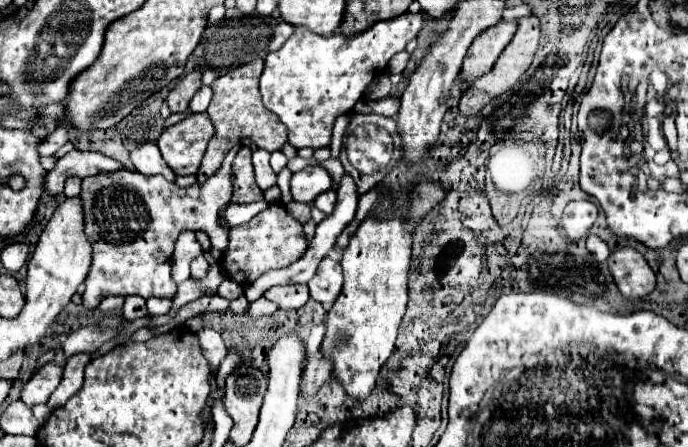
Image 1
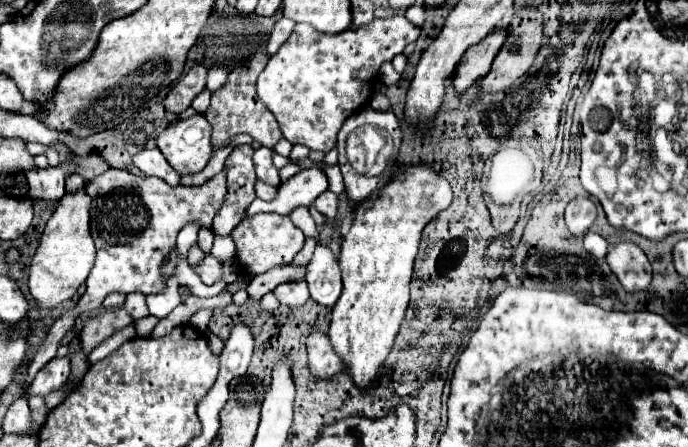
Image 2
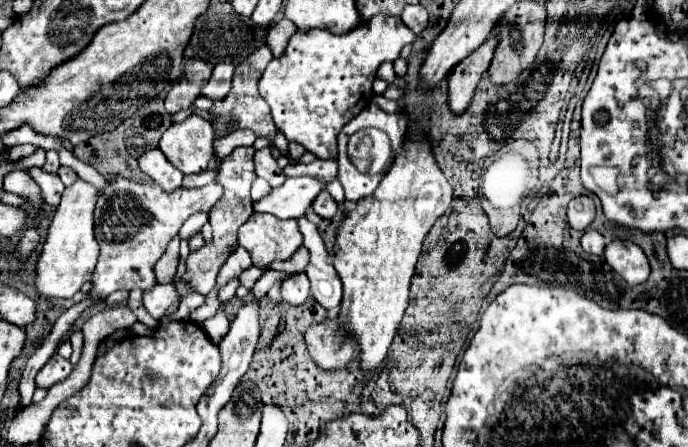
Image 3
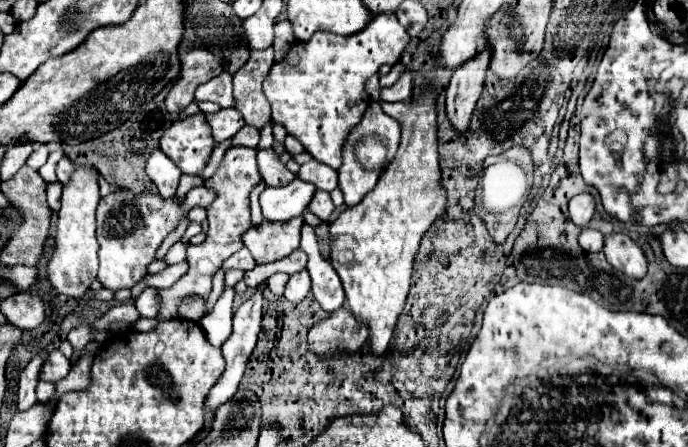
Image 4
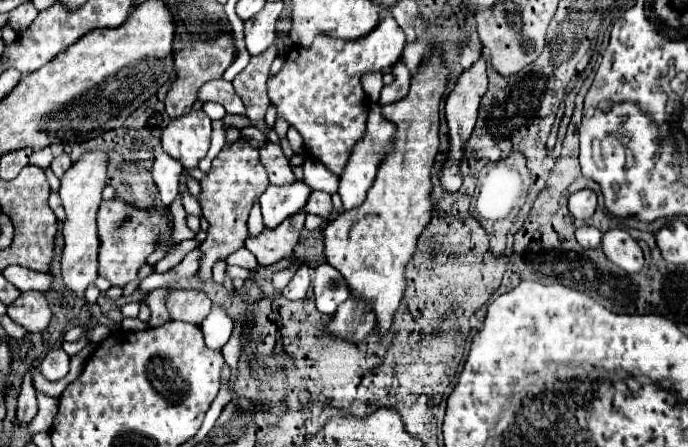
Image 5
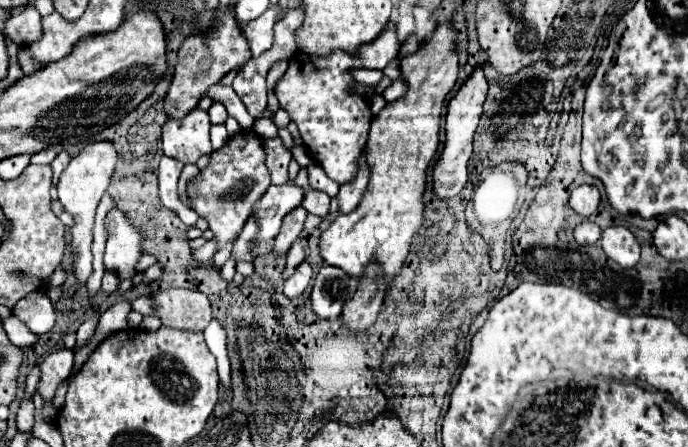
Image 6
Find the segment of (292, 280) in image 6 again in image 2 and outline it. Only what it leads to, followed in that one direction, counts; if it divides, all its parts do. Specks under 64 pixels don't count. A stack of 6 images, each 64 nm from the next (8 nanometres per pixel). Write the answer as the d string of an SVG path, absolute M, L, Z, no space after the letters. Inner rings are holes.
M296 280L296 282L286 282L280 284L272 290L272 294L280 300L284 306L302 306L310 294L308 294L308 284L306 280Z

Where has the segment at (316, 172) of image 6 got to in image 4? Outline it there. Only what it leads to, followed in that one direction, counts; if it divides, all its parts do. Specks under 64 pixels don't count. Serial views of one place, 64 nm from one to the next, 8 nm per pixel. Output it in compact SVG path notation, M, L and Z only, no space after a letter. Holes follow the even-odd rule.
M316 160L302 164L296 176L302 178L302 180L306 180L306 182L316 184L318 190L326 190L326 192L330 192L330 190L334 190L338 186L338 174L336 174L336 170L328 168L328 164L320 164Z

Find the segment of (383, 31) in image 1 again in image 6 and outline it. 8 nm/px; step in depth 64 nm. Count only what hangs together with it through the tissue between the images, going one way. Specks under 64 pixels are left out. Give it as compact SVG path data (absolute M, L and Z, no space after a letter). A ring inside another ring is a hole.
M390 22L388 28L384 28L384 32L380 32L380 36L372 44L364 44L364 48L360 48L360 52L356 52L356 56L348 56L348 52L332 52L332 56L308 56L304 52L296 52L288 62L288 70L274 86L274 94L280 102L280 108L286 110L290 114L290 120L298 126L300 136L304 140L304 146L308 148L310 156L338 184L350 182L352 176L356 174L356 160L358 160L362 148L366 146L366 138L368 138L368 130L370 130L370 122L372 122L372 110L370 110L368 100L362 94L352 90L352 84L356 82L352 78L352 70L354 68L384 70L398 56L398 52L400 52L400 40L398 40L394 22Z

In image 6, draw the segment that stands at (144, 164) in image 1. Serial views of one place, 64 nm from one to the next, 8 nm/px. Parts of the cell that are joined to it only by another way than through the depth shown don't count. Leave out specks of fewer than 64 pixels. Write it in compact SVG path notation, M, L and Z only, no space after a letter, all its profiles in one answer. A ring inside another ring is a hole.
M162 156L160 158L160 166L158 166L158 184L160 184L160 200L166 208L174 210L178 214L178 218L186 224L186 226L196 226L198 214L196 212L188 212L188 208L180 202L178 198L178 178L182 172L184 164L180 160Z

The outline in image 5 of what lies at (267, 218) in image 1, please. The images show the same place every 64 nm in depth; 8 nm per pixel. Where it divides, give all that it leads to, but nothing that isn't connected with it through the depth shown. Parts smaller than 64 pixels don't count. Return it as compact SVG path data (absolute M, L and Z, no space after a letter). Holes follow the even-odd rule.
M298 212L296 216L290 216L288 220L278 224L276 228L264 228L258 236L246 238L246 248L256 256L258 264L274 264L274 262L278 262L294 252L294 248L300 240L300 230L304 228L304 216L306 216L306 212Z

